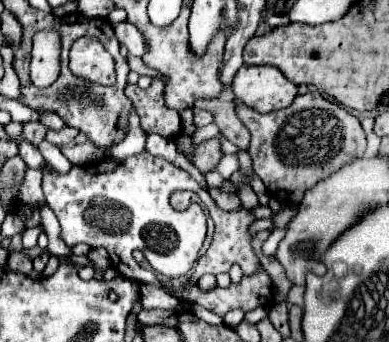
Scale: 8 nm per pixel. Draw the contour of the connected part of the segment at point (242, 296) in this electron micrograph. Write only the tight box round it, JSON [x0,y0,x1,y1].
[177,271,271,317]

